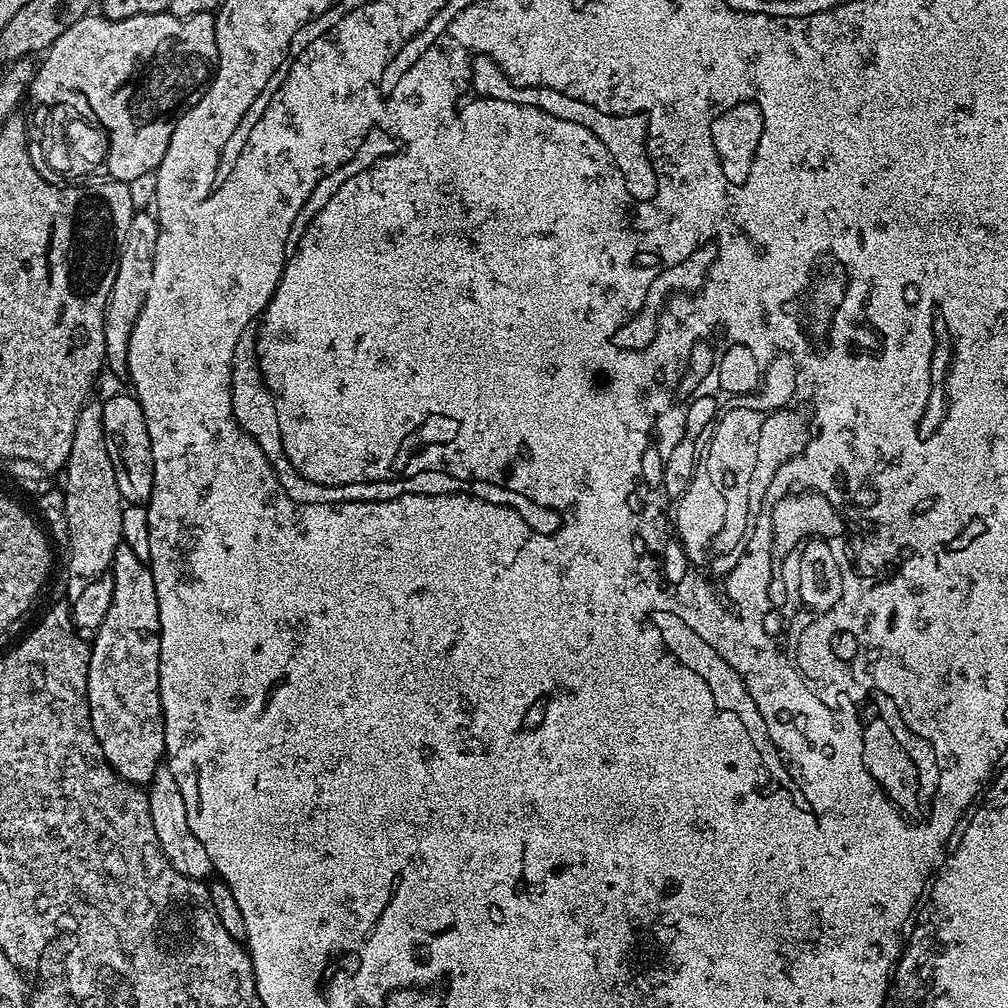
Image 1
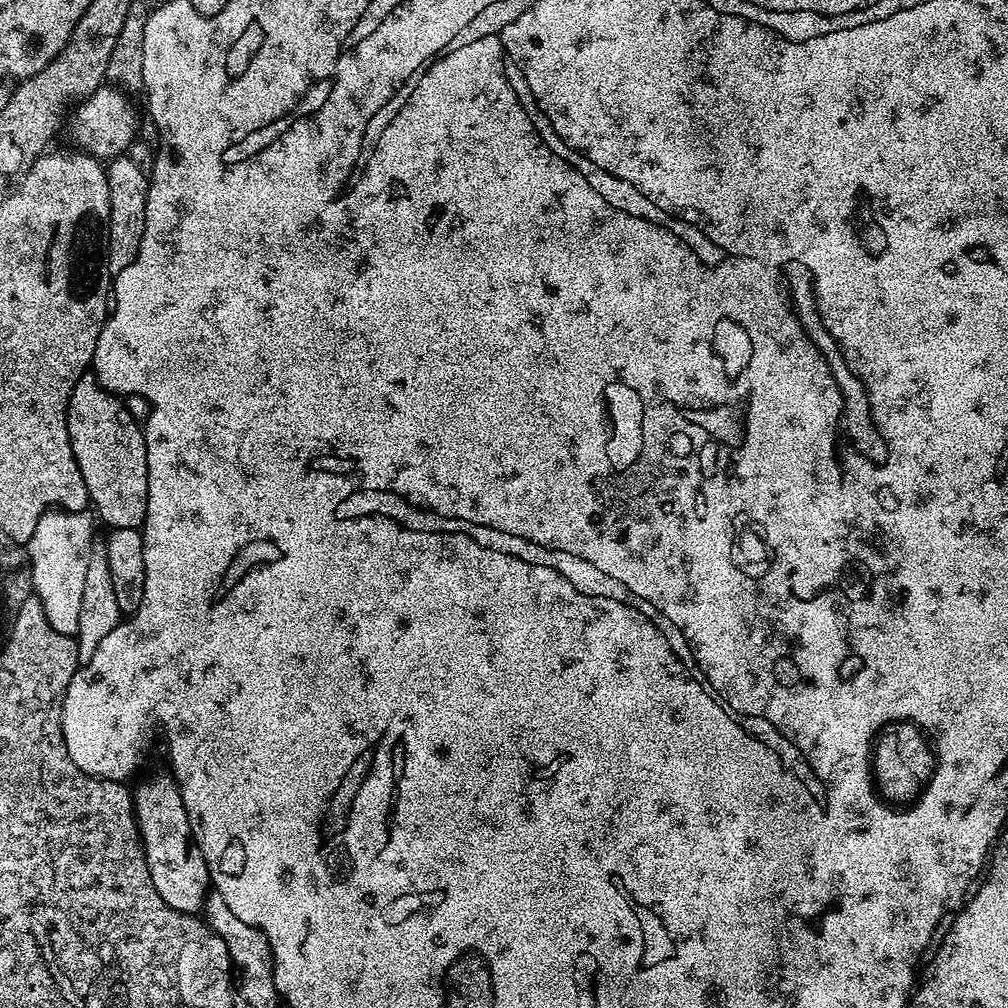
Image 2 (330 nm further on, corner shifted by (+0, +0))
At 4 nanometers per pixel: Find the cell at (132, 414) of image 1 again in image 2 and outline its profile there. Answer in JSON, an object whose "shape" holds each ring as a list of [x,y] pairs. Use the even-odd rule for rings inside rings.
{"shape":[[[85,374],[78,378],[68,403],[68,433],[70,446],[74,450],[74,458],[78,462],[78,470],[82,470],[82,482],[86,482],[86,490],[95,515],[113,528],[140,528],[146,518],[146,502],[148,501],[148,467],[146,466],[146,442],[143,427],[132,417],[132,412],[123,404],[121,397],[115,392],[107,392],[95,375]]]}

